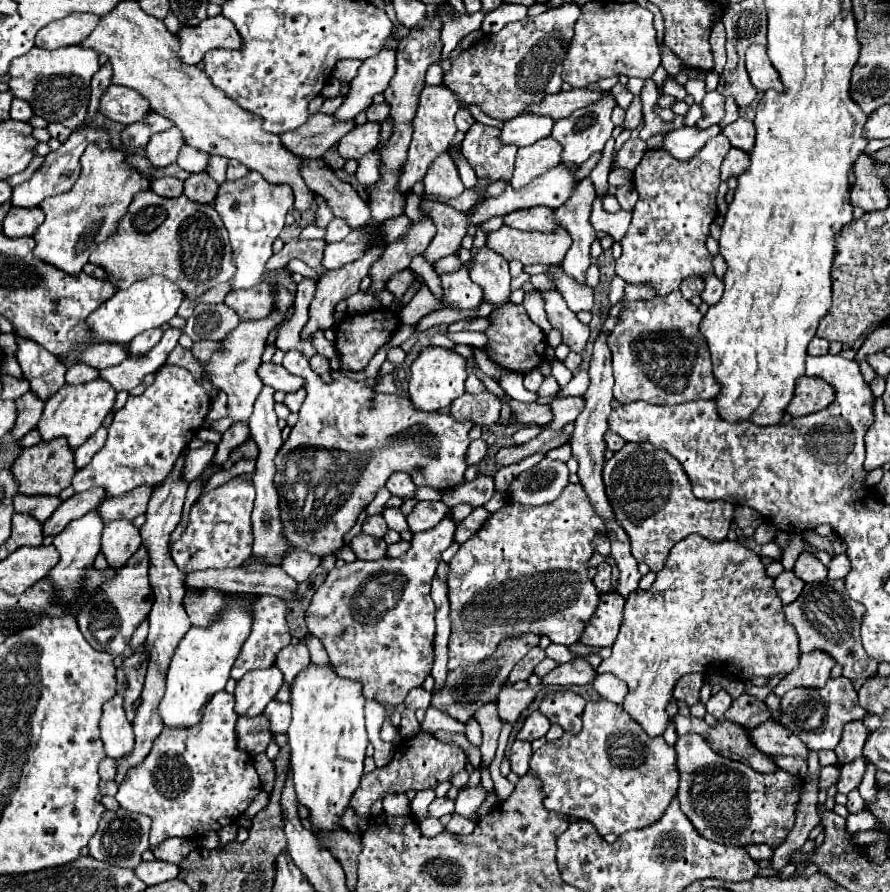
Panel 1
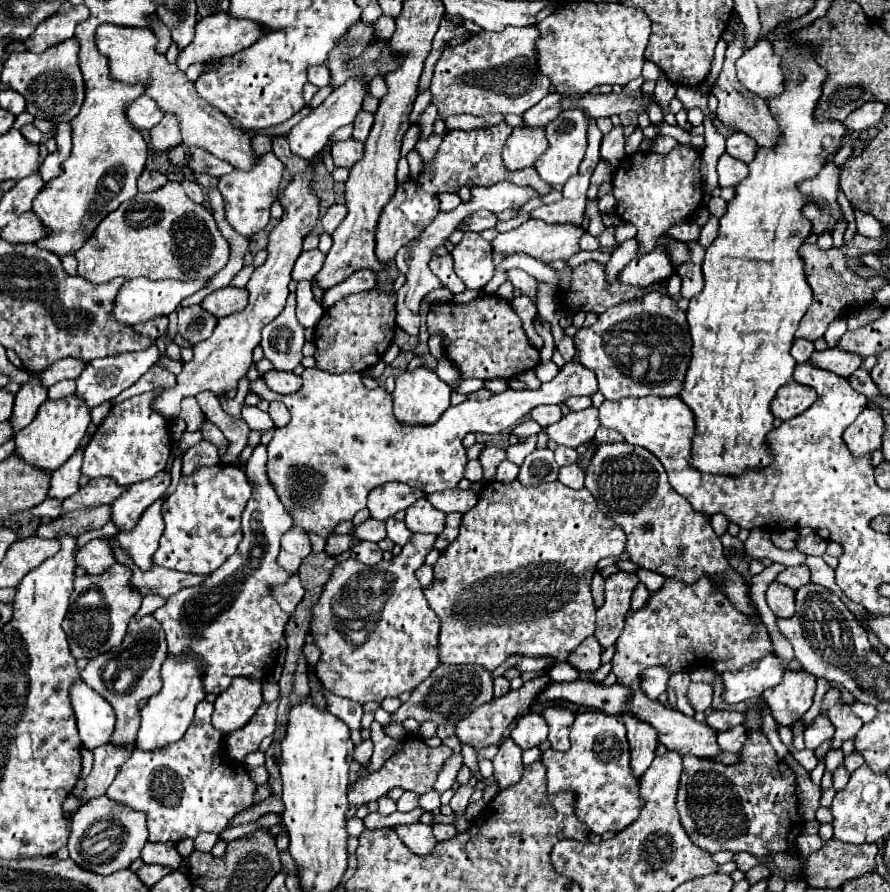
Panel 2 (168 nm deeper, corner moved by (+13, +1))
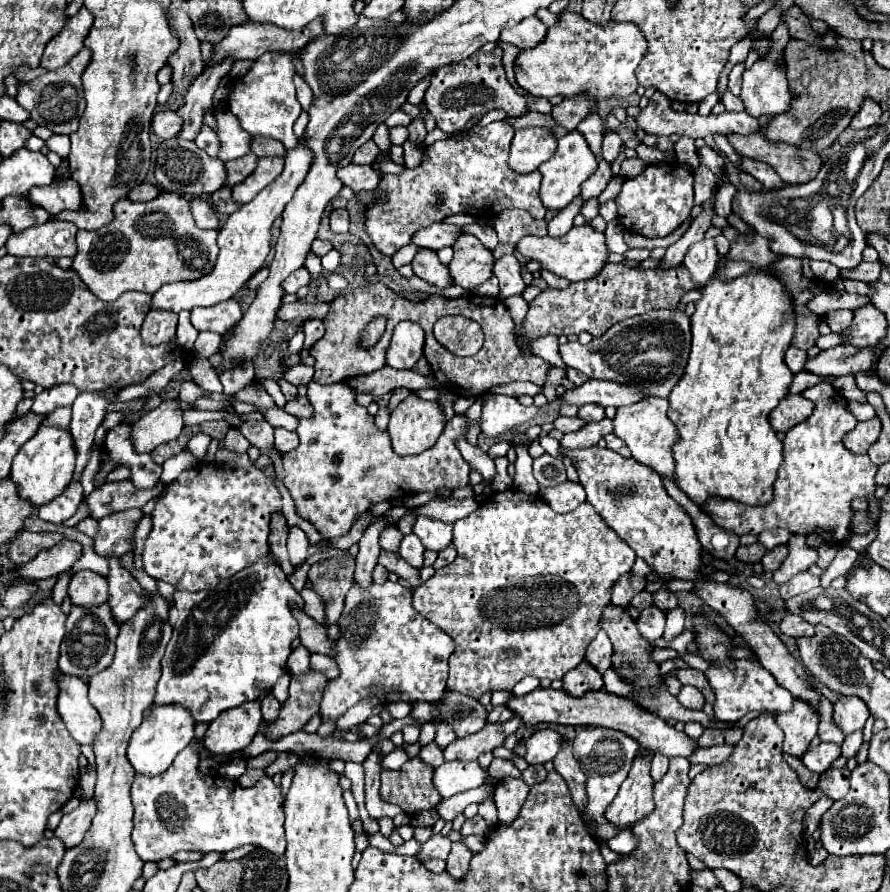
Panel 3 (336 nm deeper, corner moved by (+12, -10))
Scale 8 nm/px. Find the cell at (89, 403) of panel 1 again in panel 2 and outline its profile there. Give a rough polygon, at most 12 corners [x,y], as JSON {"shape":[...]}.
{"shape":[[46,399],[14,435],[16,453],[54,471],[76,451],[90,407]]}

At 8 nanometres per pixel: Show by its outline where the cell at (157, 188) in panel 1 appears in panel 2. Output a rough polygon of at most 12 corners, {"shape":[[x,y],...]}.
{"shape":[[144,169],[138,191],[158,191],[168,183],[164,173]]}

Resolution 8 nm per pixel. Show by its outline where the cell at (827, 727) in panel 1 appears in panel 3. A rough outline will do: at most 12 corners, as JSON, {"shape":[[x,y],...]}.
{"shape":[[821,742],[803,756],[811,772],[825,772],[841,756],[839,744]]}

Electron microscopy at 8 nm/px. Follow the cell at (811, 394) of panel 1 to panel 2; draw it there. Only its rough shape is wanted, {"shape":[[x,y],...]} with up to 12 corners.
{"shape":[[790,381],[772,401],[774,417],[786,421],[814,401],[812,387]]}

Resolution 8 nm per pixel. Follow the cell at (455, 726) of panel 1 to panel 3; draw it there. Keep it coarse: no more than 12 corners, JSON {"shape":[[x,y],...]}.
{"shape":[[440,723],[434,742],[444,749],[456,734],[450,724]]}

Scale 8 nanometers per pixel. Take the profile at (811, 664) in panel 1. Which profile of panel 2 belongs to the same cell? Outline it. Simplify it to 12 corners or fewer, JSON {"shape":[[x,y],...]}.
{"shape":[[786,669],[762,693],[772,717],[792,727],[812,705],[816,677]]}

